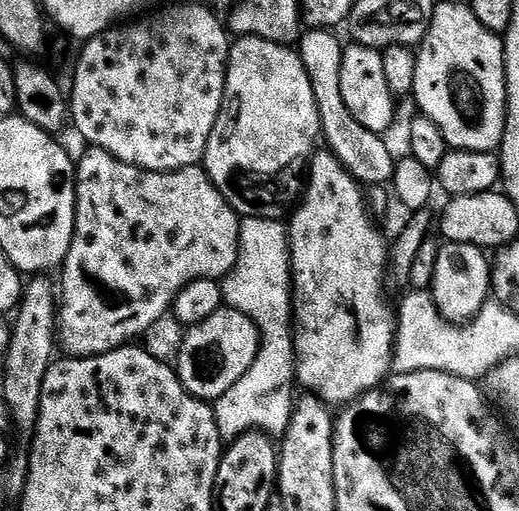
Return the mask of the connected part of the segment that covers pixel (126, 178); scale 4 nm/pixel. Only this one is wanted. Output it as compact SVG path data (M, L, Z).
M90 146L86 150L81 159L80 157L78 158L75 165L75 184L77 186L76 215L78 222L85 223L85 221L90 221L93 224L91 241L101 241L101 245L124 246L125 253L133 253L133 249L141 249L141 261L89 261L89 273L97 273L97 277L101 277L101 281L105 281L105 285L113 285L113 289L121 289L121 293L133 293L133 297L141 297L141 330L145 333L155 321L170 312L178 291L186 286L187 283L199 278L219 281L233 269L237 262L241 221L239 216L237 217L232 210L232 204L214 187L213 181L206 175L204 168L200 166L177 169L175 172L147 172L136 165L125 164L121 160L115 159L114 156L109 152L103 151L102 148Z

